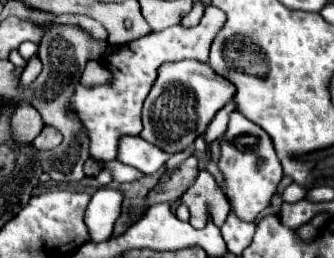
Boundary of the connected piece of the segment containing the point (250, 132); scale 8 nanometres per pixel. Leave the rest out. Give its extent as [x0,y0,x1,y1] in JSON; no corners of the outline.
[219,112,283,222]

